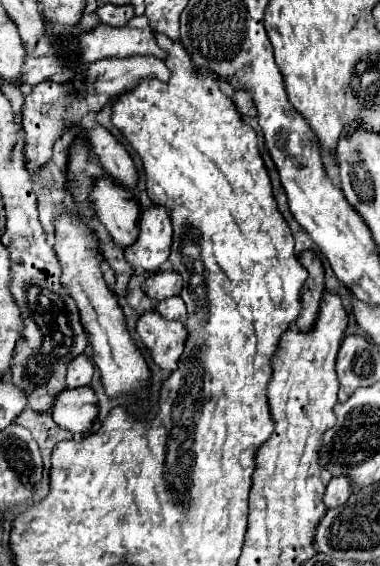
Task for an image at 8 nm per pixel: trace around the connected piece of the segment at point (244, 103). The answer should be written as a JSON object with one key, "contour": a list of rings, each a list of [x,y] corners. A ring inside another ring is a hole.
{"contour":[[[235,91],[233,101],[235,101],[237,111],[239,111],[243,117],[255,117],[255,115],[257,115],[257,109],[253,107],[251,95],[245,95],[245,91]]]}

